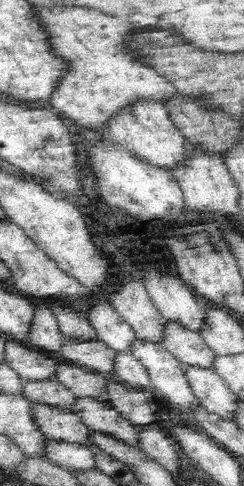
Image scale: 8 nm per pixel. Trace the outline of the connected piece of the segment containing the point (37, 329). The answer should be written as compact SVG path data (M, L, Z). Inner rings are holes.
M35 306L35 318L32 321L29 342L23 343L29 350L50 351L60 353L66 343L66 337L60 331L57 316L48 306Z

